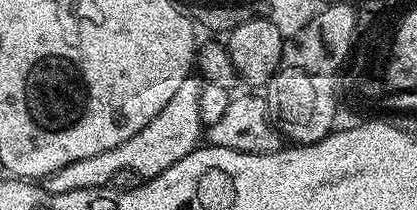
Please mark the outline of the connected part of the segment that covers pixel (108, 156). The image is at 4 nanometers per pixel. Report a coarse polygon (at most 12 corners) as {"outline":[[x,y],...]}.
{"outline":[[191,74],[139,134],[44,177],[50,194],[142,181],[202,143],[202,77]]}

